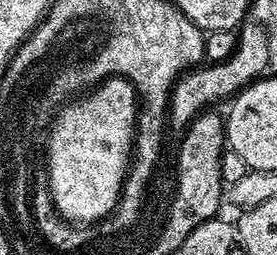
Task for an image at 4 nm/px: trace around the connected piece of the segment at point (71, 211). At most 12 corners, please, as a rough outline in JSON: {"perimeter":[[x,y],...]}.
{"perimeter":[[111,76],[59,108],[45,140],[55,211],[117,208],[137,93]]}

